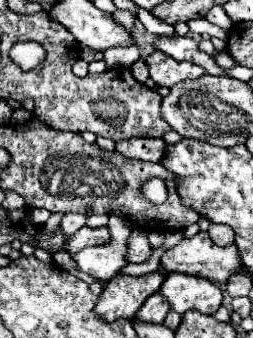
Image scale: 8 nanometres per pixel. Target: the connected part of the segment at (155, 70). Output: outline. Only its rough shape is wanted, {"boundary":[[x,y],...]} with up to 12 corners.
{"boundary":[[153,52],[145,60],[149,78],[171,88],[205,70],[193,62]]}

